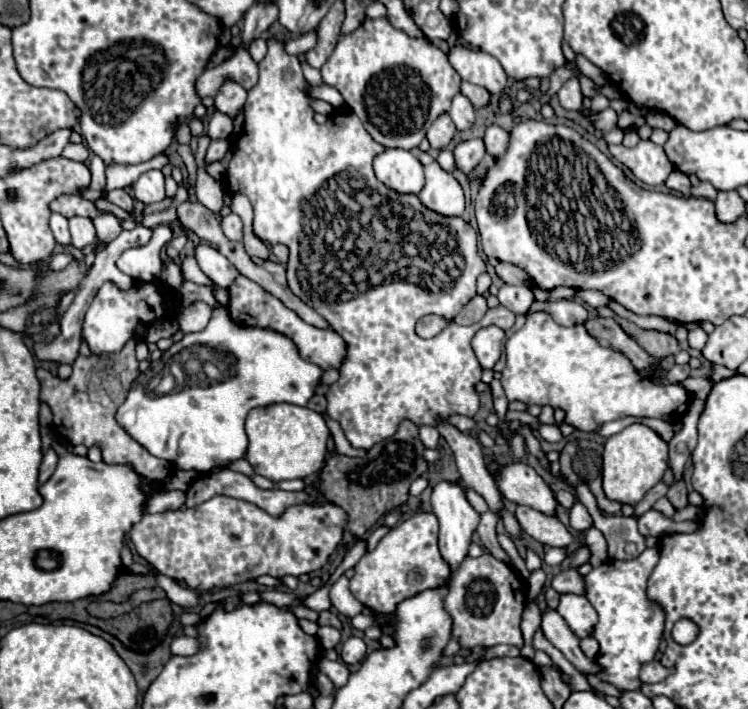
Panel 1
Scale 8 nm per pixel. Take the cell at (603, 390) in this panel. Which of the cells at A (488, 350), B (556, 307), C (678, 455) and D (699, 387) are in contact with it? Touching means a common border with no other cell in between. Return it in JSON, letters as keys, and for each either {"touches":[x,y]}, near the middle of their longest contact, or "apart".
{"A":{"touches":[503,342]},"B":{"touches":[553,319]},"C":{"touches":[686,410]},"D":{"touches":[684,389]}}

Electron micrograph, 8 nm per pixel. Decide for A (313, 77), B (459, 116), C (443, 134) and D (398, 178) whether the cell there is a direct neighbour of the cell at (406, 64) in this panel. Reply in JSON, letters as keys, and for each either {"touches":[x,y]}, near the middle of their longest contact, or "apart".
{"A":{"touches":[321,76]},"B":{"touches":[452,100]},"C":{"touches":[432,123]},"D":{"touches":[399,148]}}

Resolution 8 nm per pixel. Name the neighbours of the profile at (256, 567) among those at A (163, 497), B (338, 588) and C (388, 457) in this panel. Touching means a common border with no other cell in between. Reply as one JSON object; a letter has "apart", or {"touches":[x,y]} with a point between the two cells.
{"A":{"touches":[162,511]},"B":"apart","C":{"touches":[344,513]}}

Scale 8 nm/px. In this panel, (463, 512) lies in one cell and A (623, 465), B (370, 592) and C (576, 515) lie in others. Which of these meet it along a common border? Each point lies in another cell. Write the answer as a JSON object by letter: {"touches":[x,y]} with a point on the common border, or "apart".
{"A":"apart","B":{"touches":[438,544]},"C":"apart"}

